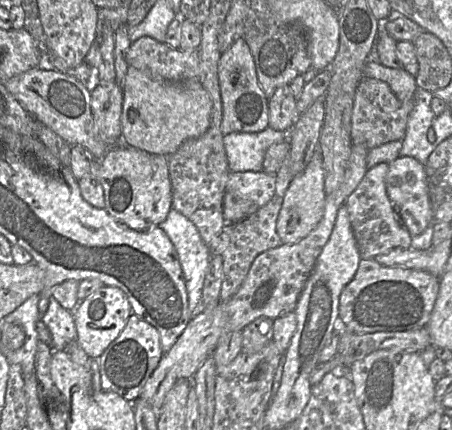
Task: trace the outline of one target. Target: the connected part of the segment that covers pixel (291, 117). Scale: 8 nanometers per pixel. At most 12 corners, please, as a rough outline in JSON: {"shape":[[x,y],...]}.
{"shape":[[288,85],[268,100],[268,127],[289,133],[300,117]]}

